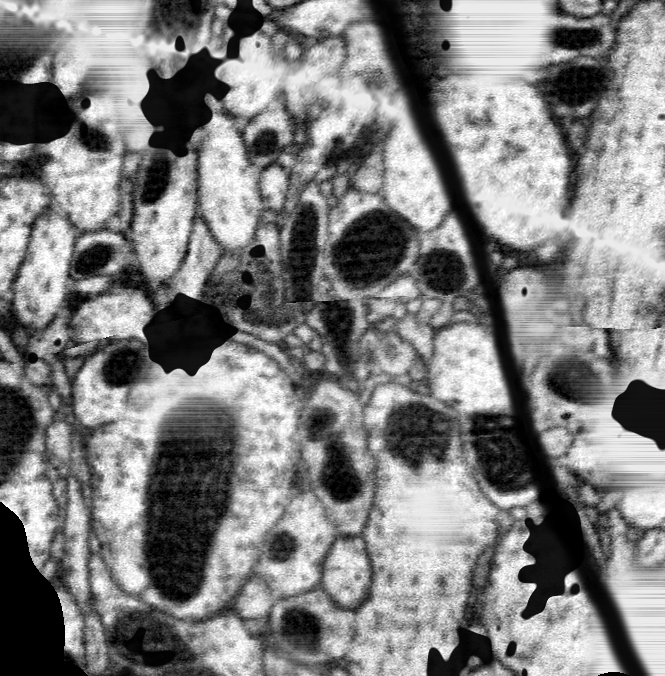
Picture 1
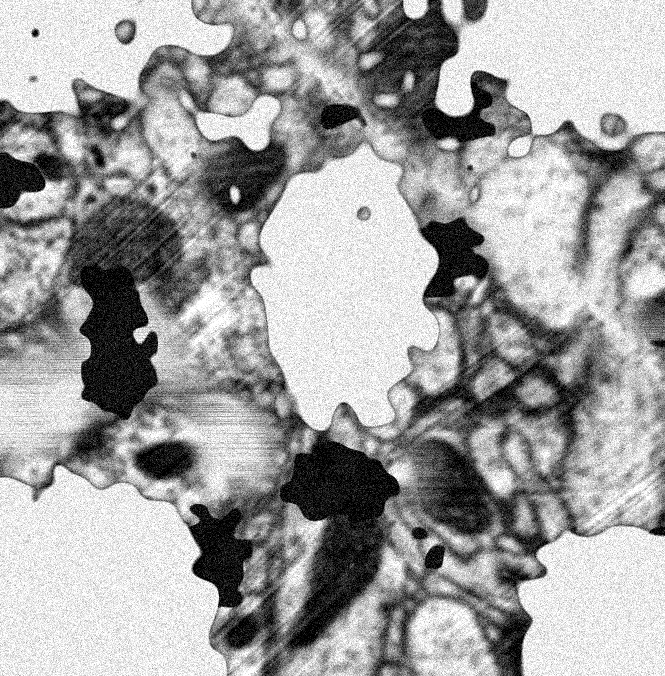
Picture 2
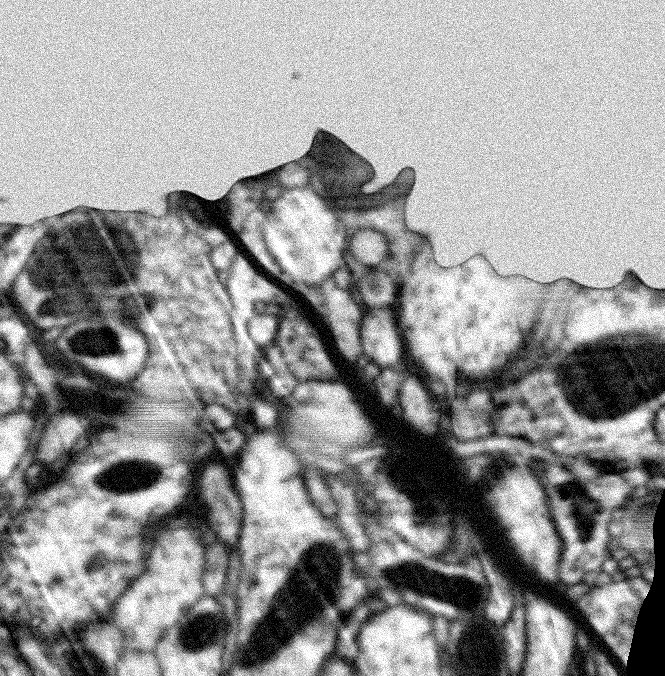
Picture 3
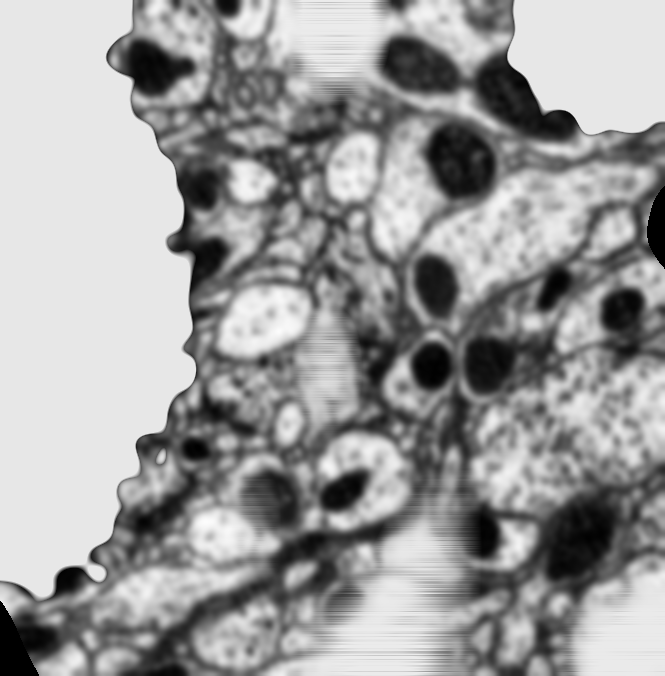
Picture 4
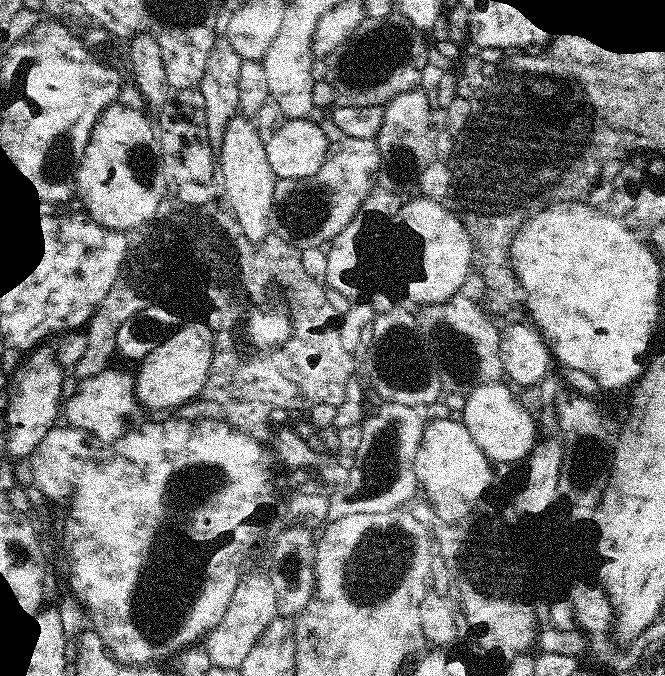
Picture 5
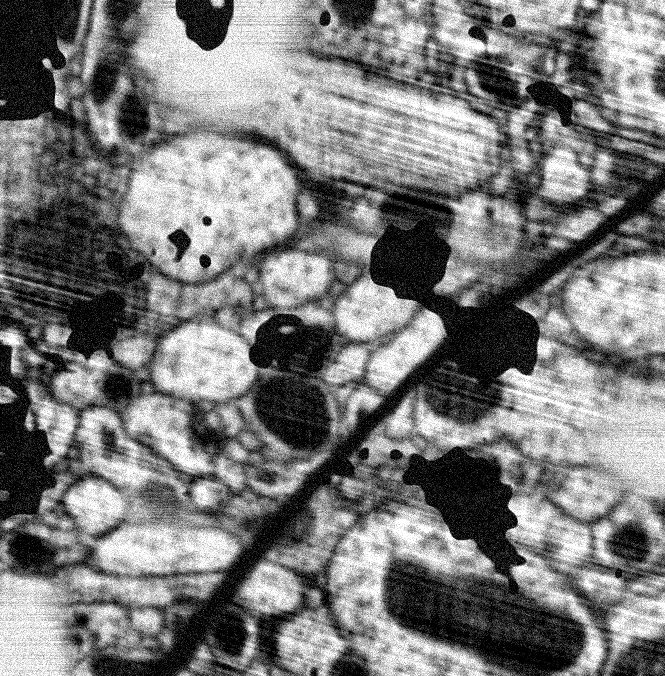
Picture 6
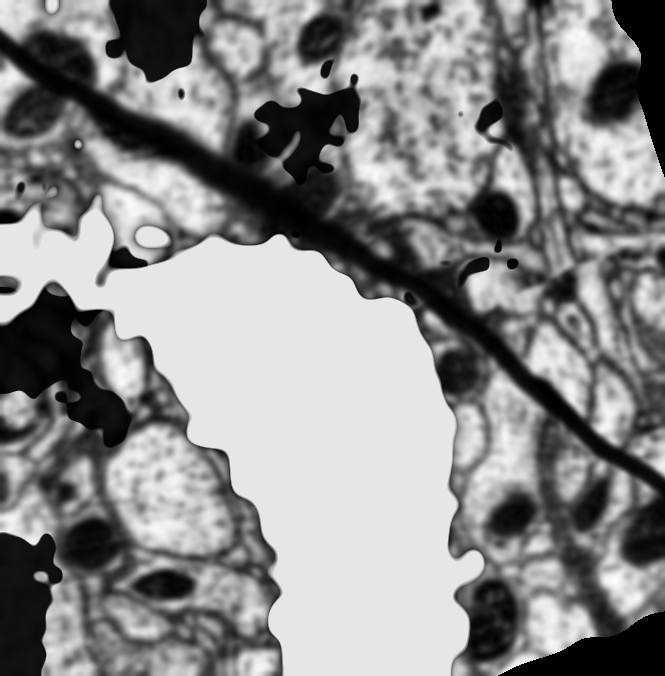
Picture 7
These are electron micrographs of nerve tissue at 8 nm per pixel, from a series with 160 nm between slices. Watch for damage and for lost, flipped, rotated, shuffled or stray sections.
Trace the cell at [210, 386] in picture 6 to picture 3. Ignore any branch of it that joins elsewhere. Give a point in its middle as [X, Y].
[304, 234]

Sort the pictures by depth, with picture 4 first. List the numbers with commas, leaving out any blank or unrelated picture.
4, 7, 1, 6, 5, 2, 3

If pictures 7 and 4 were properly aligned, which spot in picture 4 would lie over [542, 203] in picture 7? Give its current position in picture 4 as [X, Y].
[528, 588]

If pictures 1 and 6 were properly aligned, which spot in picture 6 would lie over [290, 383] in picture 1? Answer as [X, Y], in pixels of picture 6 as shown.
[382, 510]

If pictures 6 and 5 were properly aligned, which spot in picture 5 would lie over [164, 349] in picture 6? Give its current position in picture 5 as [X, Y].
[438, 225]

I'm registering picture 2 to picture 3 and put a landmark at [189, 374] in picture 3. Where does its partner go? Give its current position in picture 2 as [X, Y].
[229, 356]

